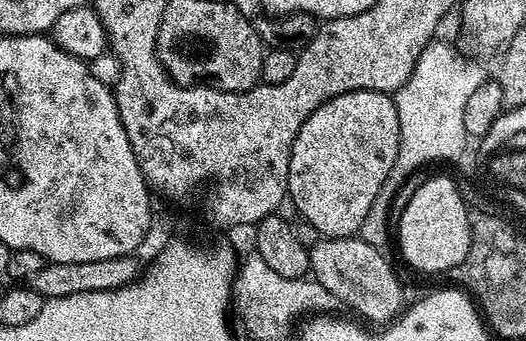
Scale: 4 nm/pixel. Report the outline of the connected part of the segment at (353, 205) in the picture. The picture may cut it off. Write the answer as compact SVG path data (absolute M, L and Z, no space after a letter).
M353 91L344 93L316 109L300 125L296 141L292 141L292 157L288 161L288 199L299 212L318 230L319 236L345 239L358 233L368 209L380 193L385 179L392 172L400 145L400 121L393 98L385 91Z

